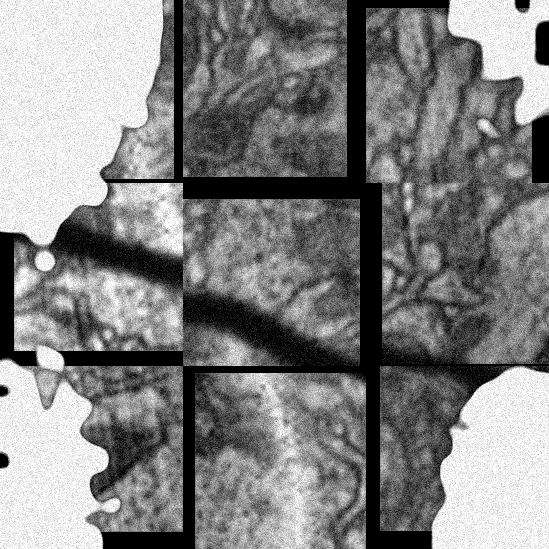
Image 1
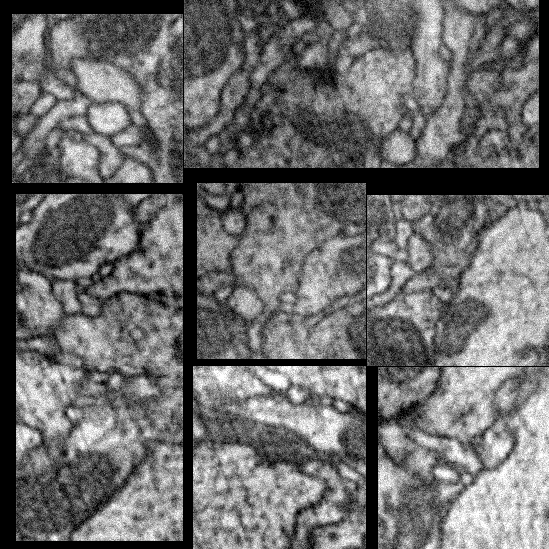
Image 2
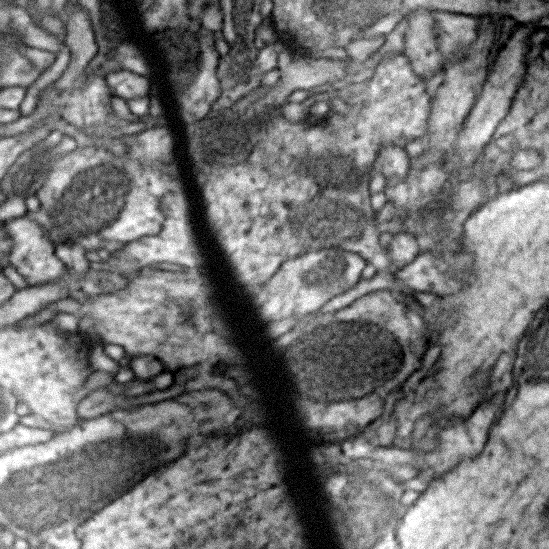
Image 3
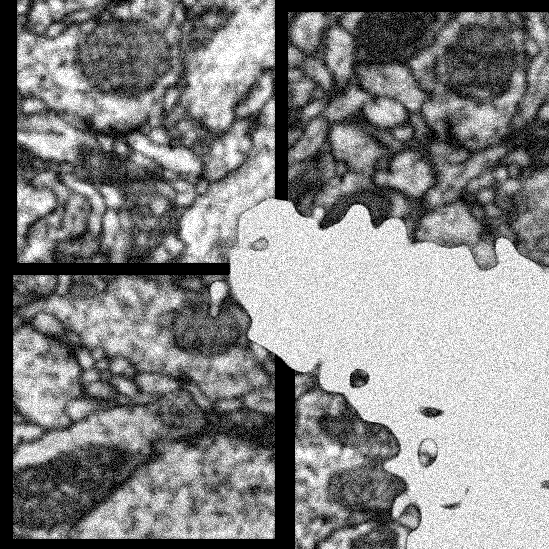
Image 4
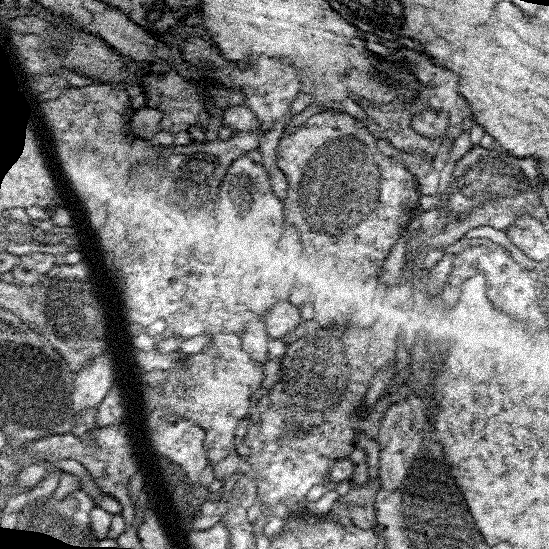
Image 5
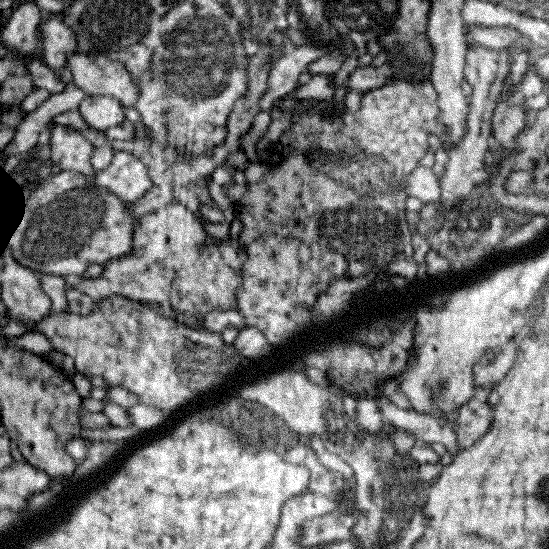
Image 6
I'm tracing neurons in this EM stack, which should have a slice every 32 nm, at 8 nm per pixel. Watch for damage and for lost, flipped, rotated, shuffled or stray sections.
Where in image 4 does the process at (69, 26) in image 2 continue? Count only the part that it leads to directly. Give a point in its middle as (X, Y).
(341, 45)

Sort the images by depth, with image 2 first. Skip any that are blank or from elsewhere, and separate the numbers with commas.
2, 6, 4, 1, 3, 5

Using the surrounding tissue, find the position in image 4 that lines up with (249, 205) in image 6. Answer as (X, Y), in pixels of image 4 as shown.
(526, 198)

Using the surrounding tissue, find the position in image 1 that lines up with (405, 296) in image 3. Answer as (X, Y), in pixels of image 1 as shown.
(433, 309)

